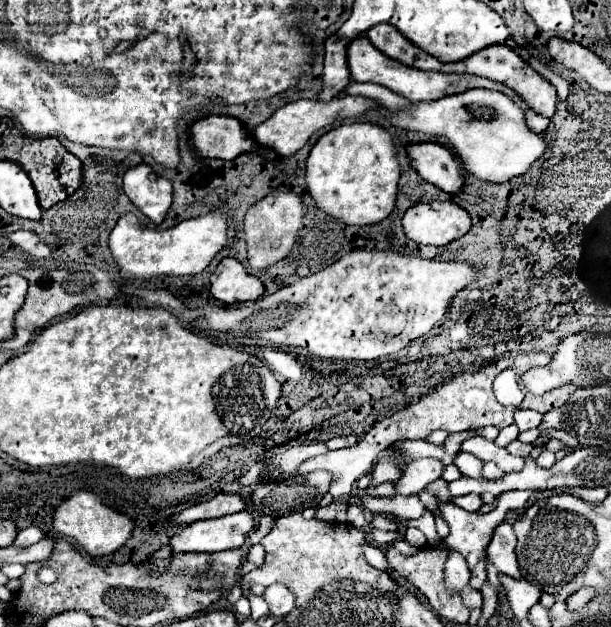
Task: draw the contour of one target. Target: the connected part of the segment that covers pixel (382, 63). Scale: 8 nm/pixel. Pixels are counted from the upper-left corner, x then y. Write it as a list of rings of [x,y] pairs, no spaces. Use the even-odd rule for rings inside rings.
[[[366,36],[354,38],[348,44],[348,68],[350,68],[350,76],[356,82],[372,82],[372,84],[380,84],[386,86],[388,90],[408,98],[410,102],[430,102],[430,100],[438,100],[450,94],[460,94],[466,92],[468,88],[490,88],[490,90],[500,90],[504,94],[508,94],[510,98],[514,98],[514,102],[528,114],[528,126],[532,126],[532,130],[536,132],[544,132],[546,126],[550,124],[548,118],[544,118],[542,114],[534,112],[512,88],[508,88],[506,84],[488,80],[488,78],[480,78],[480,76],[470,76],[470,74],[444,74],[444,72],[420,72],[416,68],[404,66],[400,62],[394,62],[392,58],[388,58],[386,54],[380,54],[380,50],[376,50]]]

